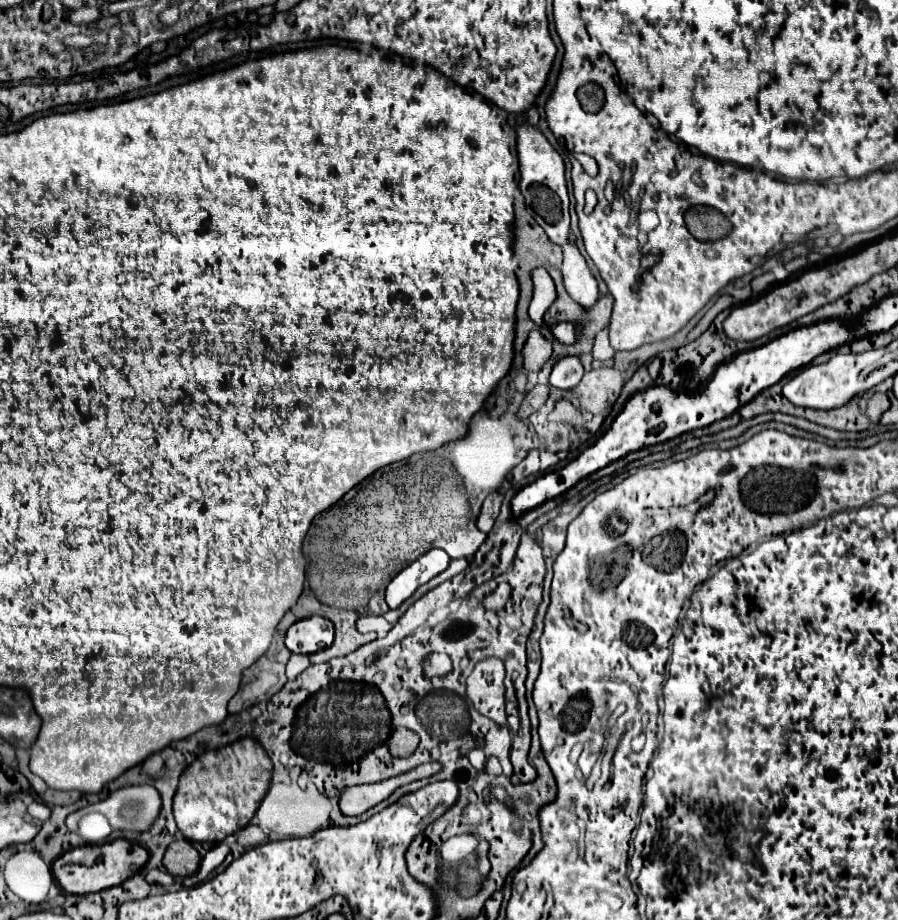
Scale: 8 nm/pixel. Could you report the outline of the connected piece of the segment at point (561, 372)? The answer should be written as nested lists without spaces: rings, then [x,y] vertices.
[[[565,356],[561,358],[551,372],[549,384],[561,390],[569,390],[575,388],[583,378],[583,364],[579,362],[577,356]]]

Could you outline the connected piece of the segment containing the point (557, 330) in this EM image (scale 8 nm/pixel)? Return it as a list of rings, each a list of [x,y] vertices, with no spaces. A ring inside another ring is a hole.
[[[569,322],[553,324],[553,328],[551,328],[551,334],[553,334],[553,338],[557,338],[559,342],[567,342],[567,344],[575,342],[578,335],[575,334],[575,326],[573,326],[573,324],[569,324]]]

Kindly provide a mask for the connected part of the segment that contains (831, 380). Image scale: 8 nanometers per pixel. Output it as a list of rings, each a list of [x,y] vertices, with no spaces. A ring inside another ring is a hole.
[[[835,354],[825,364],[811,364],[803,368],[783,386],[783,394],[791,404],[803,408],[831,410],[847,404],[851,400],[851,354]]]

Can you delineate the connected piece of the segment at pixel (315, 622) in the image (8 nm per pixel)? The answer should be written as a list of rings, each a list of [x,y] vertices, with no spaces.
[[[311,616],[295,622],[285,634],[285,646],[295,654],[313,654],[333,644],[333,622]]]

